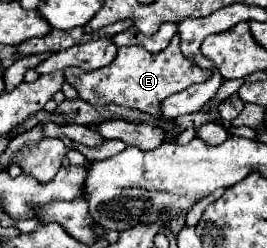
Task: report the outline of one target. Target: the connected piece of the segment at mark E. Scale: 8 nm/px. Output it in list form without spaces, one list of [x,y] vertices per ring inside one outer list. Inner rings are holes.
[[[173,36],[171,44],[163,52],[157,52],[157,54],[147,52],[143,46],[121,46],[117,52],[117,58],[109,66],[101,70],[83,72],[81,76],[79,76],[79,68],[67,68],[63,70],[65,80],[79,92],[83,100],[91,104],[115,102],[121,106],[137,108],[141,112],[159,116],[161,114],[159,106],[167,96],[211,78],[209,70],[199,68],[197,64],[193,64],[193,60],[183,56],[179,44],[181,44],[181,38]]]

